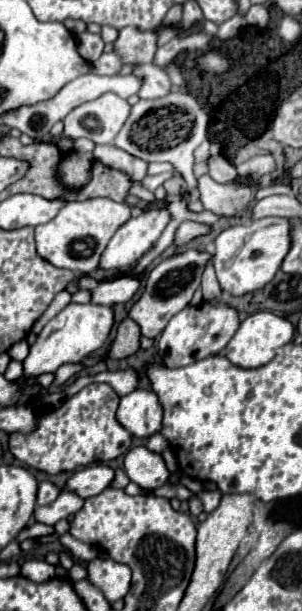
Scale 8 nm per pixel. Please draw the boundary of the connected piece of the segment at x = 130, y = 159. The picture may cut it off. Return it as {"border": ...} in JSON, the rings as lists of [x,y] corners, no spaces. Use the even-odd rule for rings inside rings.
{"border":[[[97,145],[93,149],[93,155],[97,161],[101,161],[103,165],[111,167],[111,169],[117,169],[117,171],[123,171],[127,173],[129,177],[143,177],[145,173],[145,163],[113,145]],[[139,173],[139,175],[137,175]]]}

